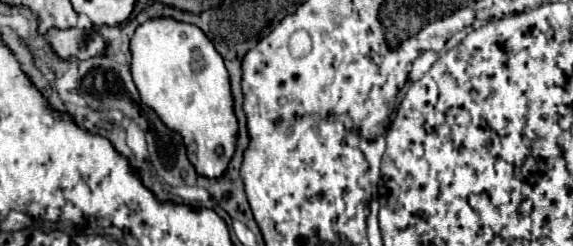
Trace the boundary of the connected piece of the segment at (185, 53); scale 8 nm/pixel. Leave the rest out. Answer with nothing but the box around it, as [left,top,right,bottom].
[131,18,239,178]

